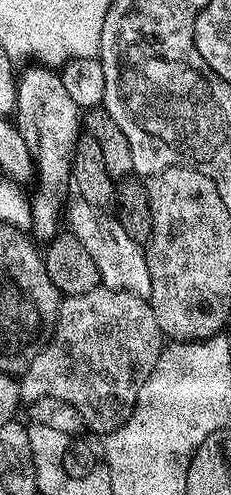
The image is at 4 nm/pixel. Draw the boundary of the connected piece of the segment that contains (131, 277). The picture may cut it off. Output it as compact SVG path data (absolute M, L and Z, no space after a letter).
M73 197L68 200L63 219L67 224L67 231L83 241L84 248L99 267L104 286L114 287L117 291L130 291L142 297L149 296L151 273L147 269L144 246L127 237L127 232L124 231L116 214L110 213L104 207L87 205L87 201Z

